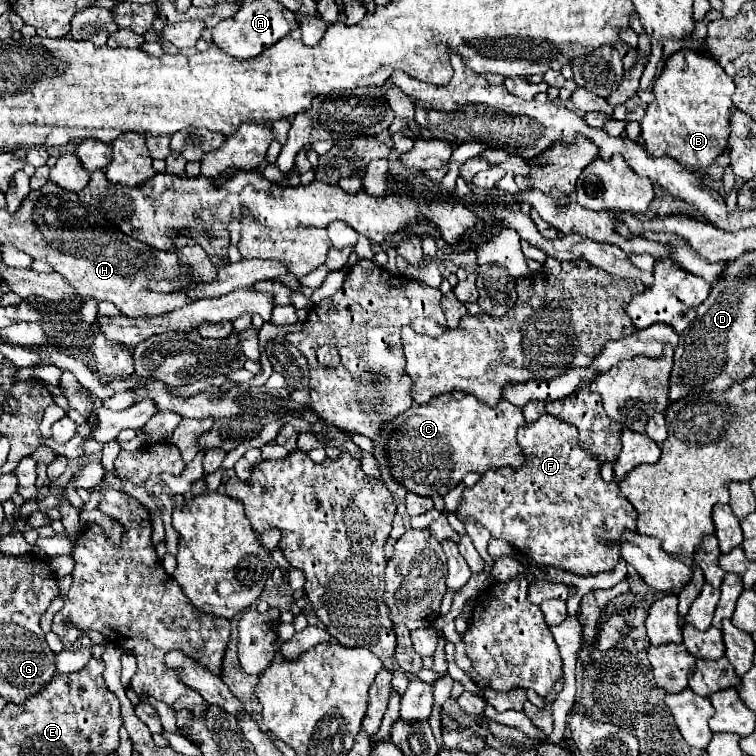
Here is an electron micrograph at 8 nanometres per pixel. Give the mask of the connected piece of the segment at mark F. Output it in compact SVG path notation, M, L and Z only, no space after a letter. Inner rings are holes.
M541 415L535 423L527 423L517 431L517 443L525 455L525 463L519 469L501 467L487 471L481 483L465 489L461 505L455 511L457 519L461 523L465 523L469 517L479 521L493 539L507 541L519 553L527 555L539 565L571 571L575 575L597 575L601 571L611 571L621 557L621 535L627 529L635 531L635 509L625 497L619 495L619 485L615 481L605 483L601 479L599 463L591 453L583 451L577 441L577 429L559 421L557 417Z

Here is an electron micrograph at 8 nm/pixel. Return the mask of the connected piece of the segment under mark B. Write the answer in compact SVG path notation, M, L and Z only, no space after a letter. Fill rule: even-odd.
M683 47L667 57L663 71L653 85L655 99L641 119L641 135L649 155L669 155L687 169L709 167L727 145L733 91L733 79L707 51Z

